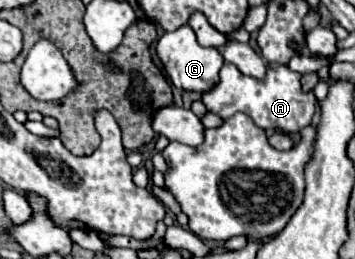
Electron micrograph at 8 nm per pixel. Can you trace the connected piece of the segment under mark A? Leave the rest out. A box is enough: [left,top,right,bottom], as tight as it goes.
[202,63,316,135]

